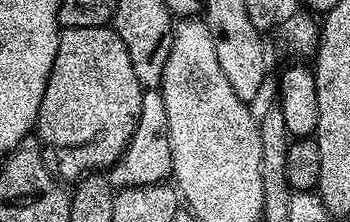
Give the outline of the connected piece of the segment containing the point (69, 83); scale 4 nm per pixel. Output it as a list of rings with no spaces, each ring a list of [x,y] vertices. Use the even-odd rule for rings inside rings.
[[[63,28],[34,128],[35,134],[40,134],[39,142],[56,154],[55,170],[65,180],[76,181],[119,161],[136,128],[144,92],[138,77],[134,77],[130,53],[126,53],[126,45],[115,29]]]

